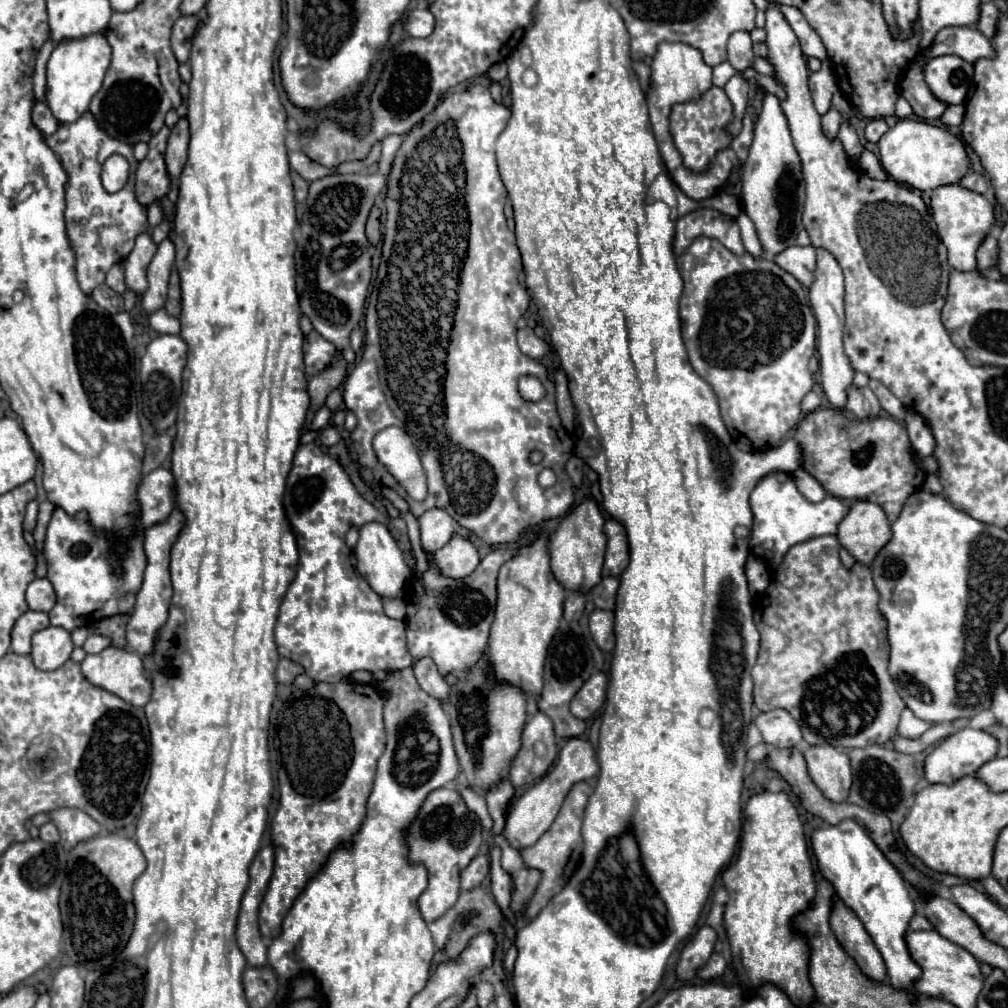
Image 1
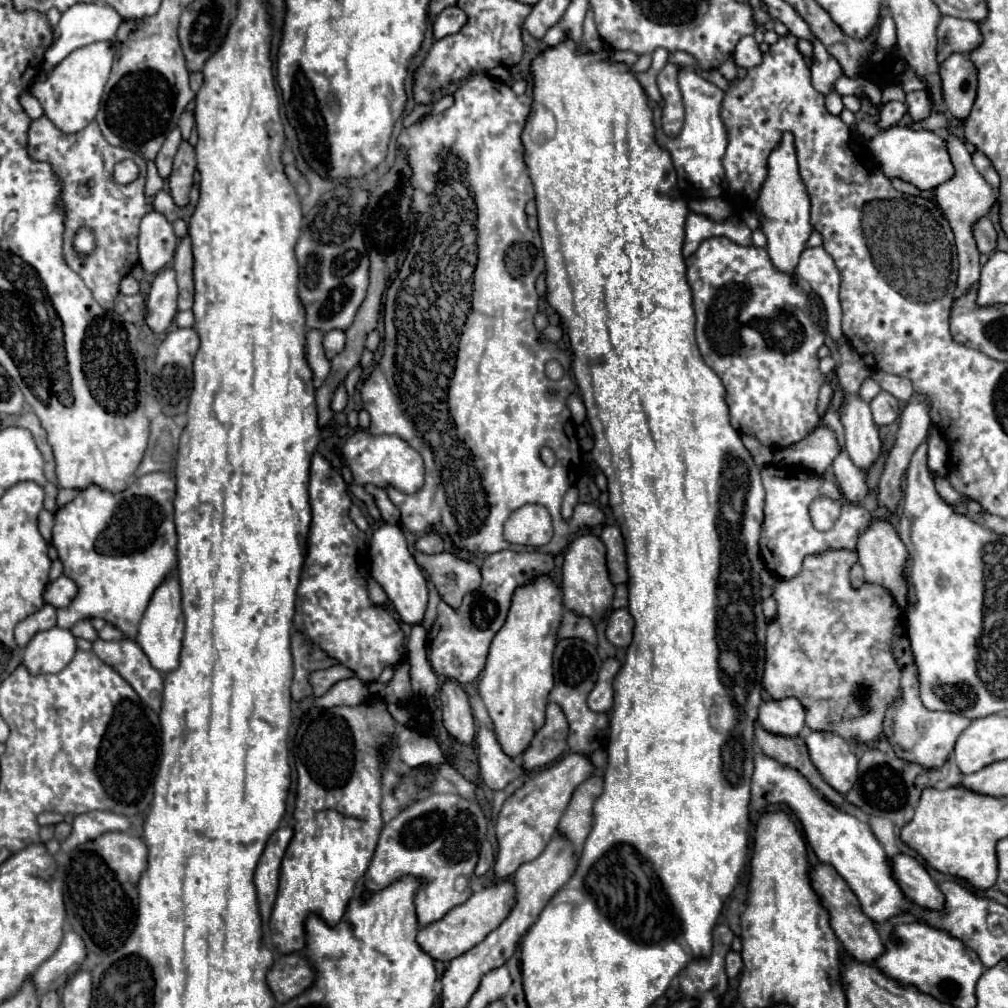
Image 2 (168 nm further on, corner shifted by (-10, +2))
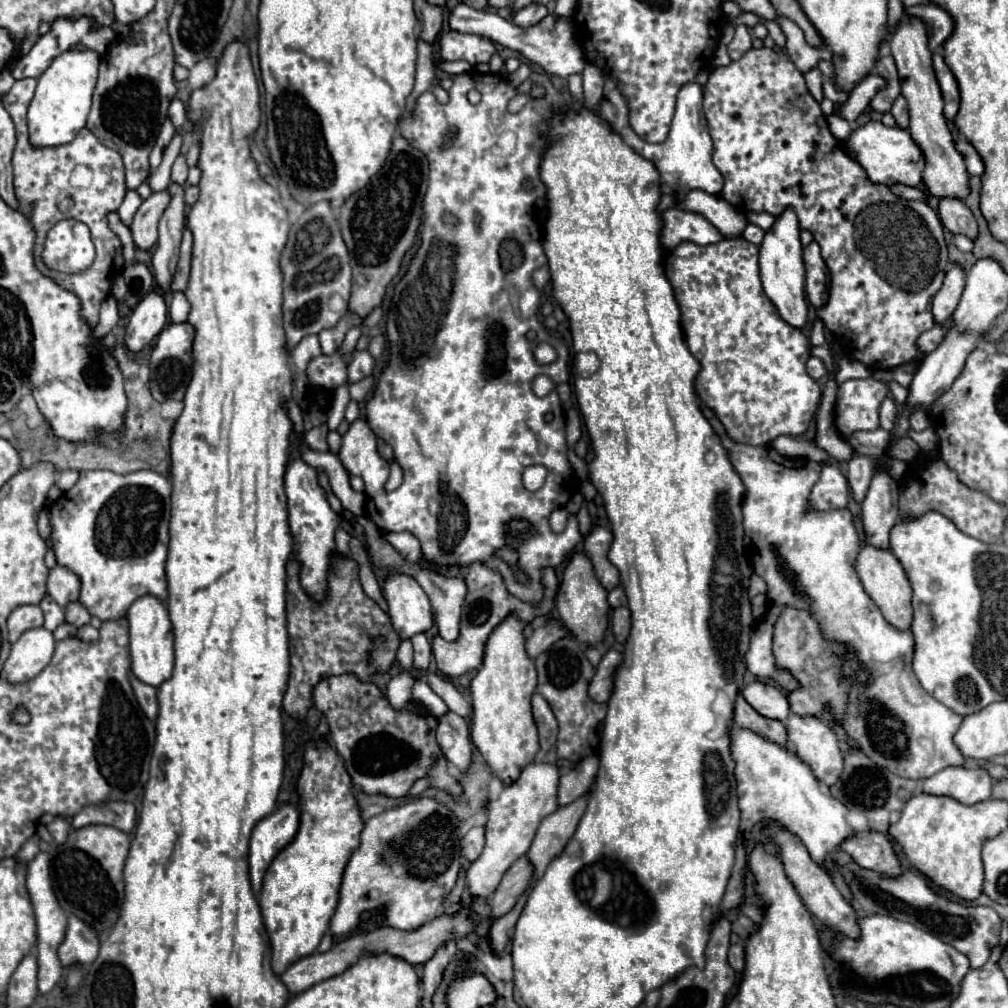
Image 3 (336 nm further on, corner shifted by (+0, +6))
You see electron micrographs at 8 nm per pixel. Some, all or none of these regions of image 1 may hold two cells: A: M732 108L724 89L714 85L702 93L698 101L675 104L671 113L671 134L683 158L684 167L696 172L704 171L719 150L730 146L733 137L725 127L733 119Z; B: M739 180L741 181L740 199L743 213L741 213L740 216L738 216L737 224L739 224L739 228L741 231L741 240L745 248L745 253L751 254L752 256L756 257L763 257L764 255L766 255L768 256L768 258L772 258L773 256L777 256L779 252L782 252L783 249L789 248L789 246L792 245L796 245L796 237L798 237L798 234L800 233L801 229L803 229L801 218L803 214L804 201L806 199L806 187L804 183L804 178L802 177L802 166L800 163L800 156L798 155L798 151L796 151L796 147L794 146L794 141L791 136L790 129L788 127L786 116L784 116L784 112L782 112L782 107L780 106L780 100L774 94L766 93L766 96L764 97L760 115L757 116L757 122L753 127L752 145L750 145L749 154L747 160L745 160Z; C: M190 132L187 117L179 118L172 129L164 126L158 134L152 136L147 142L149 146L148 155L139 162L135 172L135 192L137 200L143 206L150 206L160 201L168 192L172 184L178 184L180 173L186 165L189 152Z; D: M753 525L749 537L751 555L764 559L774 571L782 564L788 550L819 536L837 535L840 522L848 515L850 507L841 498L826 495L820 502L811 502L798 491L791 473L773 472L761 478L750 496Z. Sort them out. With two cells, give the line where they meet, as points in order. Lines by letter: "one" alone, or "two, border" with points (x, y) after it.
A: one
B: two, border (742, 213), (753, 224), (764, 254)
C: two, border (171, 129), (162, 154), (167, 176), (172, 183)
D: one

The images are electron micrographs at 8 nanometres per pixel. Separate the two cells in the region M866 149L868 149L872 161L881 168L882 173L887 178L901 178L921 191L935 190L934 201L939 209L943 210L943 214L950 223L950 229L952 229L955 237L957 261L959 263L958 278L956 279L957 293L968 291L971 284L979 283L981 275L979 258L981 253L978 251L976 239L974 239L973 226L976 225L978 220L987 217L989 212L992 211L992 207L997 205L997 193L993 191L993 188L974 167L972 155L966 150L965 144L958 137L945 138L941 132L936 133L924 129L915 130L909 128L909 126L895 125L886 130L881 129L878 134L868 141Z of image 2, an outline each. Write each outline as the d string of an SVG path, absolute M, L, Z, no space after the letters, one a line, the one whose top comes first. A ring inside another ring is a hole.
M895 125L886 130L881 129L868 141L866 149L887 178L901 178L921 191L935 190L940 184L954 178L955 168L948 153L947 138L941 132Z
M947 137L948 153L954 164L955 174L952 180L940 184L935 189L935 203L939 209L943 210L950 229L955 237L955 246L957 250L957 261L959 263L958 278L956 279L957 293L963 293L969 290L969 286L979 283L981 275L980 252L974 239L973 226L978 220L985 218L992 211L992 207L997 205L997 193L984 180L978 170L974 167L972 155L966 150L965 144L958 137Z

